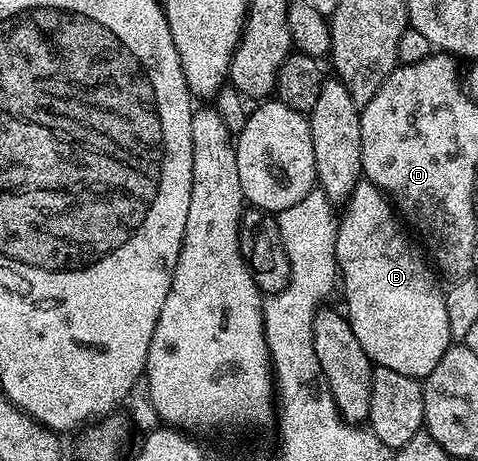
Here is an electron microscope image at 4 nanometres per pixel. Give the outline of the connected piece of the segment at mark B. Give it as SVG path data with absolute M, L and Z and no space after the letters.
M365 178L359 180L352 190L350 199L341 209L336 223L338 233L334 245L340 273L340 288L346 291L344 312L364 354L368 354L371 364L377 367L408 374L417 380L425 379L425 376L436 368L436 362L440 362L440 358L444 358L444 354L452 346L446 297L443 289L438 289L438 284L434 281L435 273L431 265L425 259L422 261L417 250L410 245L410 240L406 237L407 229L396 215L386 193Z

